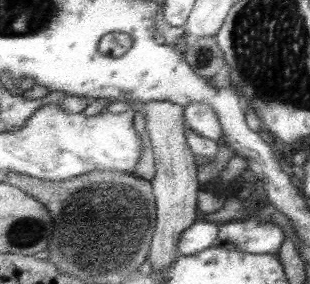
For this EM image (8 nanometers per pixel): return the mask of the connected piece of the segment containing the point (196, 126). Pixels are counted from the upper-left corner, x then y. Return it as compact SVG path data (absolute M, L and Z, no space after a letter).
M197 103L186 109L186 118L188 128L207 139L217 141L219 145L221 144L219 139L221 139L224 129L220 125L215 109L212 109L208 104Z

